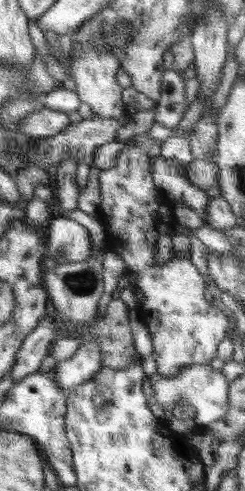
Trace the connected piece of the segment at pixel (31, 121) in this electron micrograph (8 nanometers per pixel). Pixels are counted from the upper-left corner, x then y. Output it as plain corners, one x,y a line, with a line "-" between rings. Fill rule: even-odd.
40,108
29,113
17,129
31,137
45,138
64,131
69,125
68,113

